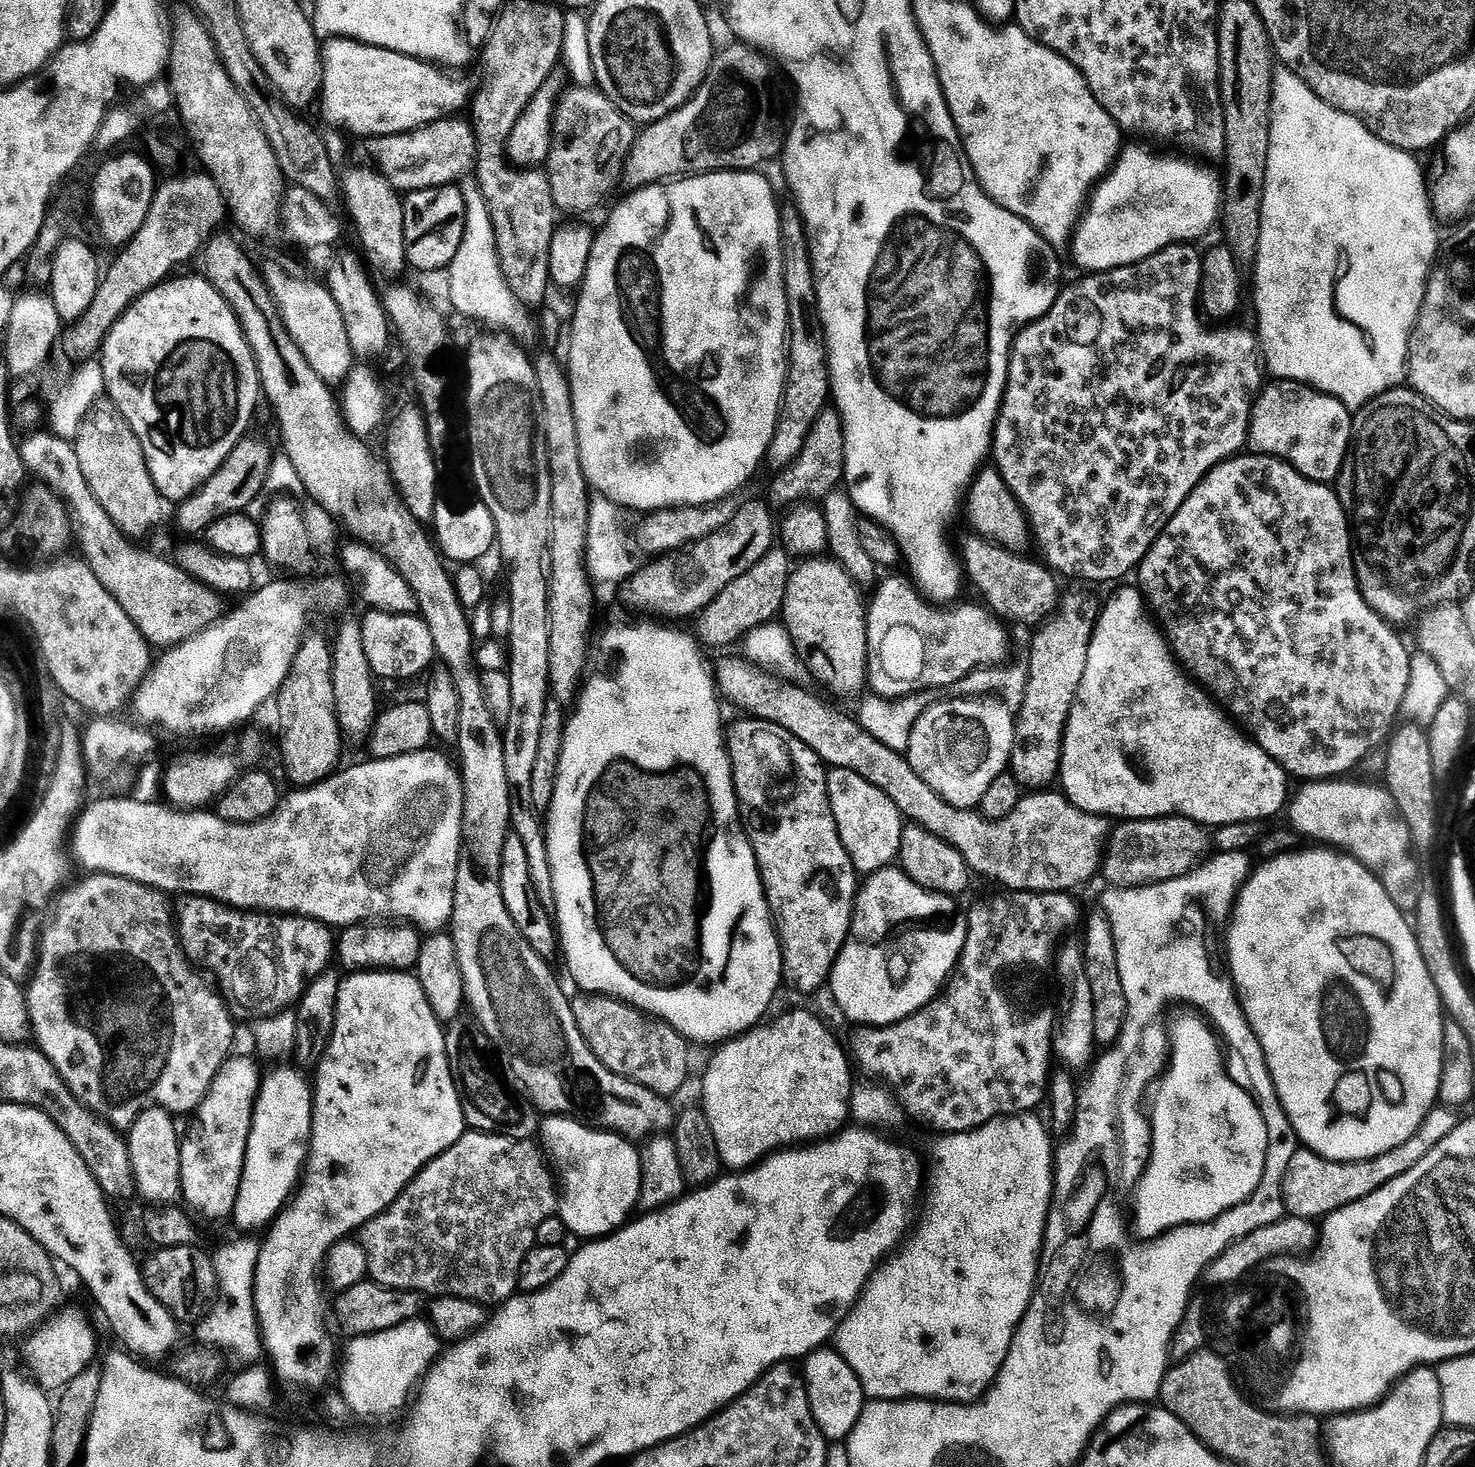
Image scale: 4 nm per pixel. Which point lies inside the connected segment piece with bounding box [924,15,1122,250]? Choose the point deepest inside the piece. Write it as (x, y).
(1039, 140)

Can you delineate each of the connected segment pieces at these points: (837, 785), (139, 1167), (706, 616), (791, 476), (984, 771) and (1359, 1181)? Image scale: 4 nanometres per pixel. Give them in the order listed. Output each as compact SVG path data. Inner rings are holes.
M834 768L828 774L828 797L842 846L848 851L857 873L880 872L899 857L906 820L878 786L866 782L866 778L854 774L854 770Z
M152 1108L144 1111L128 1130L128 1148L135 1174L137 1195L152 1206L168 1206L181 1197L181 1143L175 1117L169 1110Z
M776 546L748 573L734 578L734 582L730 582L698 617L700 634L705 642L712 648L728 648L736 643L739 645L755 628L773 623L784 611L793 571L793 557L783 547Z
M825 410L814 422L798 458L794 458L792 465L777 475L780 477L772 484L771 503L795 506L801 502L820 502L837 491L844 480L847 442L844 417L836 410Z
M946 698L941 704L929 703L910 734L906 751L908 761L913 770L934 790L947 804L956 808L975 809L982 802L982 794L990 790L994 778L1009 767L1012 759L1012 747L1016 745L1016 721L1010 721L1008 712L1004 711L995 700L988 704L985 699L953 699Z
M1433 1108L1424 1120L1424 1125L1406 1142L1402 1142L1402 1146L1369 1160L1338 1162L1322 1158L1317 1152L1297 1150L1294 1158L1290 1158L1288 1171L1284 1173L1285 1209L1293 1216L1316 1222L1351 1204L1357 1204L1382 1186L1394 1182L1394 1178L1406 1174L1406 1170L1414 1170L1414 1166L1418 1166L1418 1162L1422 1162L1426 1154L1430 1154L1444 1138L1455 1131L1458 1125L1456 1116L1458 1112L1455 1108Z

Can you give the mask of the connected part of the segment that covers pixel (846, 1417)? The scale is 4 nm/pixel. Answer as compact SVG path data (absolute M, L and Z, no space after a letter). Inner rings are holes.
M828 1346L811 1352L803 1364L802 1375L804 1385L808 1388L810 1410L818 1422L820 1433L829 1442L847 1441L858 1418L864 1413L866 1403L864 1387L858 1374L854 1374L846 1358L842 1358L839 1352Z

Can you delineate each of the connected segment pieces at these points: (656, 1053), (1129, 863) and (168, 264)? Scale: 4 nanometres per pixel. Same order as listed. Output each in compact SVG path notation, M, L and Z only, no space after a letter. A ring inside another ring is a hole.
M576 994L571 1001L578 1030L602 1066L665 1098L672 1098L675 1092L683 1090L692 1072L692 1052L682 1033L663 1020L610 996Z
M1160 816L1156 820L1124 820L1111 829L1104 850L1102 876L1112 883L1113 889L1145 888L1151 884L1170 882L1174 878L1182 878L1193 871L1205 859L1210 848L1210 836L1205 825L1184 816Z
M203 175L176 176L157 187L146 222L142 222L142 230L138 230L132 241L119 249L117 256L120 257L109 268L107 265L96 298L77 327L80 329L76 332L76 352L80 358L91 357L92 348L99 349L103 345L108 331L136 299L164 283L175 273L172 271L182 267L187 260L195 256L197 259L219 229L216 227L223 222L224 216L226 220L226 201L220 185L211 175Z

